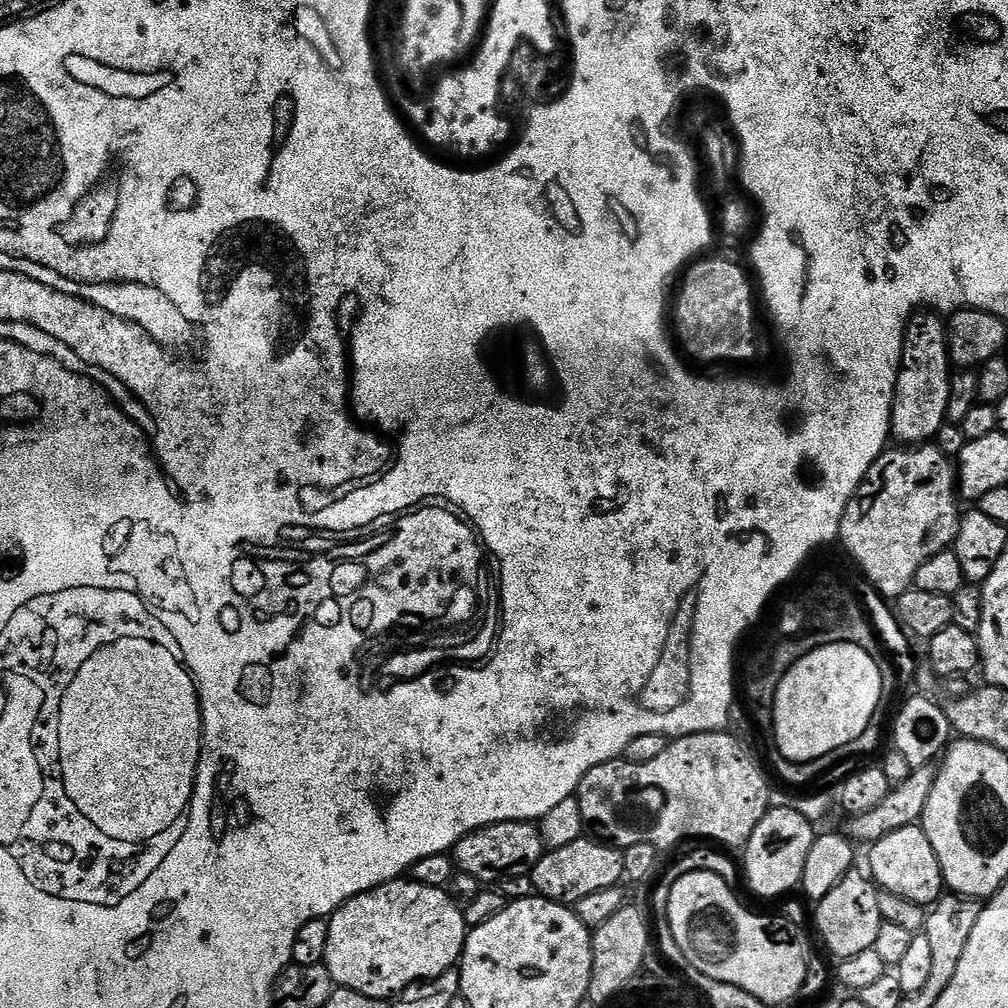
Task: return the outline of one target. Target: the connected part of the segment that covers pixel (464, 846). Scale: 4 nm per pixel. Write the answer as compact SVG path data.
M523 820L498 822L477 832L471 832L450 849L453 865L460 868L468 876L481 880L481 885L496 886L501 880L518 878L519 876L531 877L534 866L544 857L546 849L540 837L539 827L535 823Z

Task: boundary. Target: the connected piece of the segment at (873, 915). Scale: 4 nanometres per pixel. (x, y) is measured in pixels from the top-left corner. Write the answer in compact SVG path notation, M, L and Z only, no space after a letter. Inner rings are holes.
M853 870L848 873L826 898L815 905L816 928L824 939L824 944L836 955L836 958L862 954L862 950L870 950L874 946L874 938L878 938L878 930L882 923L878 914L877 885L863 871Z

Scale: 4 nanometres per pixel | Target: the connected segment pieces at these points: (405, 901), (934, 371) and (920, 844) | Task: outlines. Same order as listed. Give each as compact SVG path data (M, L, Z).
M401 878L346 901L328 920L330 938L326 938L324 964L332 975L333 985L358 990L358 994L366 994L370 998L388 1000L399 996L411 984L433 980L444 972L453 971L464 955L470 929L464 921L463 907L459 903L456 905L446 893L444 888Z
M924 310L919 314L913 315L912 319L909 320L907 326L904 327L904 348L900 352L900 372L896 375L896 389L892 395L892 426L890 429L890 436L897 445L900 446L919 446L925 442L935 441L938 430L948 417L948 402L950 400L950 394L952 393L952 378L953 373L950 369L950 361L948 359L948 334L946 331L946 324L939 315L933 314L931 311Z
M911 824L902 830L894 830L894 834L886 834L869 848L872 849L868 852L867 871L883 891L925 906L940 899L946 888L944 875L938 854L934 854L934 846L930 846L930 838L926 838L923 827Z

